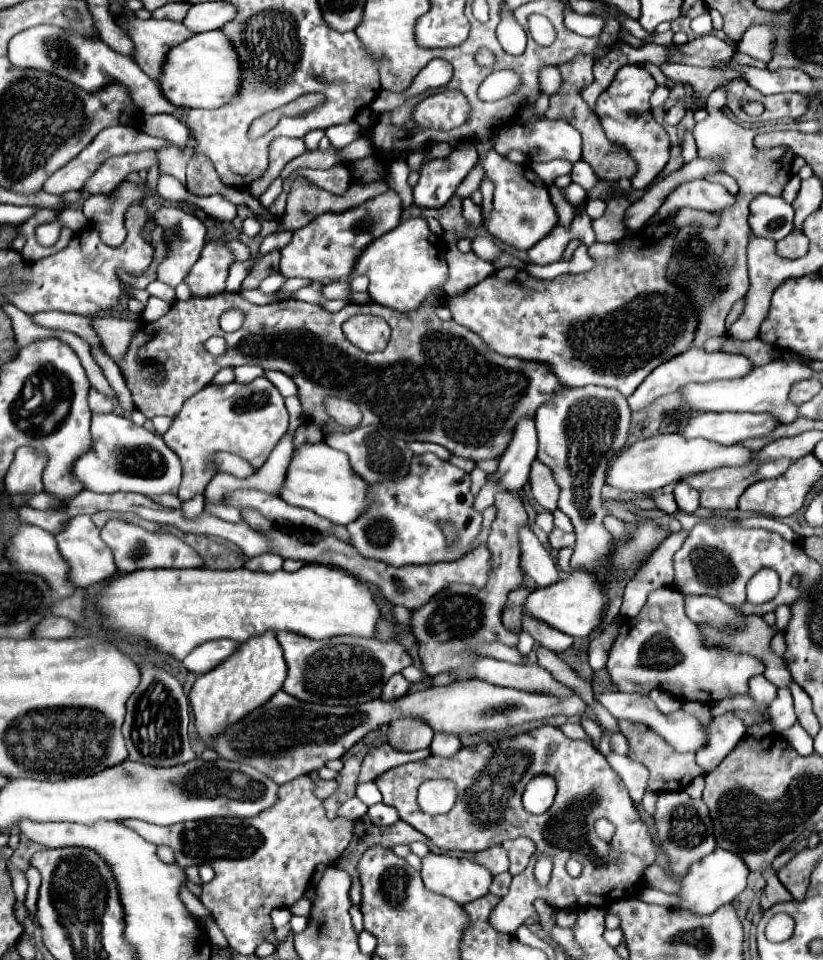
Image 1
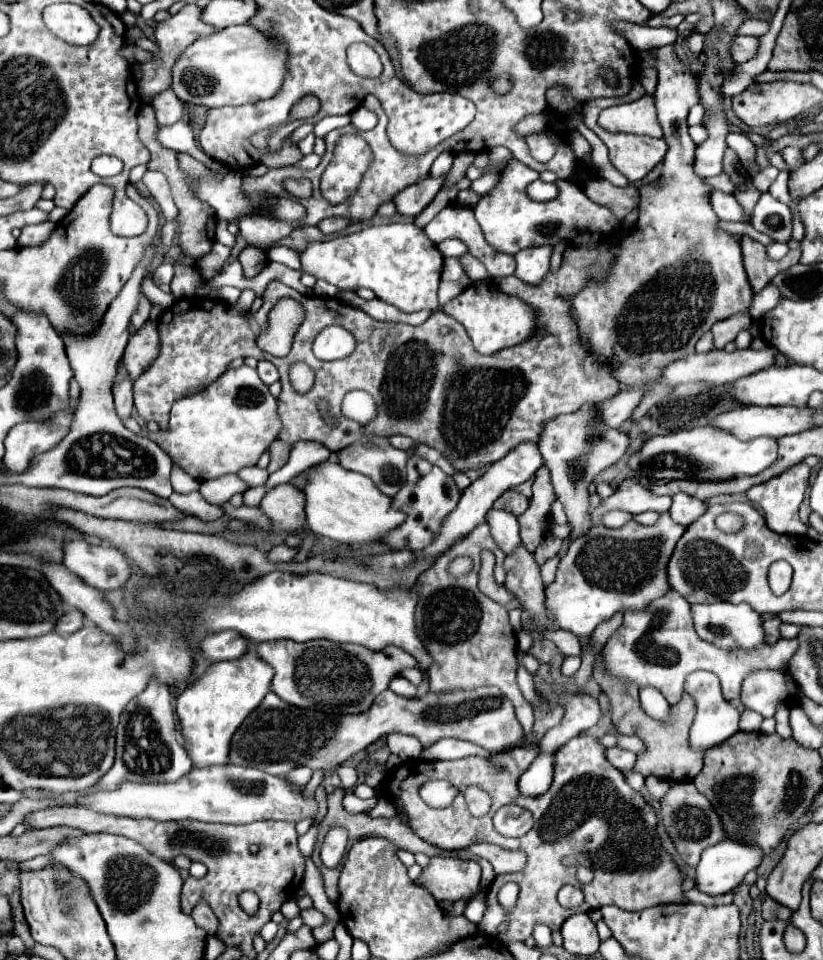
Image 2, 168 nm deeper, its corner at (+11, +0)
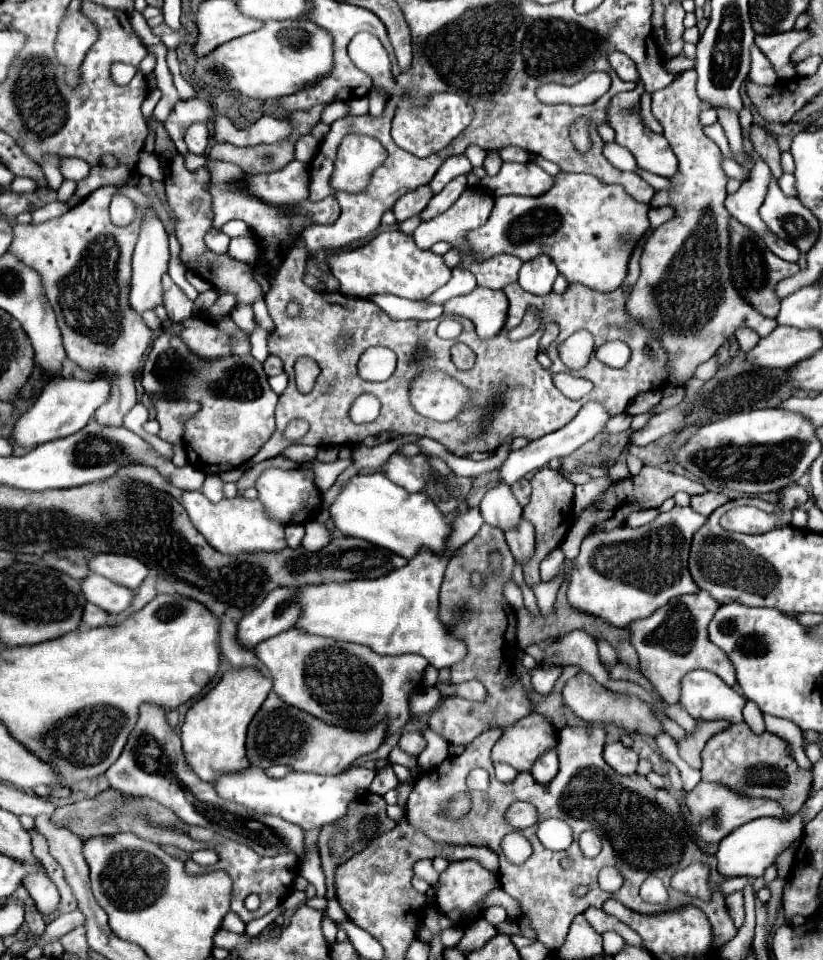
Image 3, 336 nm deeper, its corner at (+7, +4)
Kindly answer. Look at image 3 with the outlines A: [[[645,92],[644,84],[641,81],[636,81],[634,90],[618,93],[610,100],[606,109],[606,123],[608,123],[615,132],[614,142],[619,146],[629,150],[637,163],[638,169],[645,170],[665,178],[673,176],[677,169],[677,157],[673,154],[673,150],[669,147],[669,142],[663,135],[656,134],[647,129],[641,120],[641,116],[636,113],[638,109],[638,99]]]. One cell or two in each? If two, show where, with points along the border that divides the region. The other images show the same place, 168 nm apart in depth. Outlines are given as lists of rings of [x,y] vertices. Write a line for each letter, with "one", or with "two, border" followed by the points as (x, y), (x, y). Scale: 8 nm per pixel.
A: one

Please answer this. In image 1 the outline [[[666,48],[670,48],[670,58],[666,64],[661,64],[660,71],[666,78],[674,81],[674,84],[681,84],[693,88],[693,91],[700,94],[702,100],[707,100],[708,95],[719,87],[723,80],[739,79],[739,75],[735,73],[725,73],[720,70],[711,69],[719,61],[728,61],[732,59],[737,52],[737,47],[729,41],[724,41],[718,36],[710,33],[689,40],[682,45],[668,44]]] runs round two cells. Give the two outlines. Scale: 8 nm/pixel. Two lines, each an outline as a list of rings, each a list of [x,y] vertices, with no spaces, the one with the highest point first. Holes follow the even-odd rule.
[[[710,33],[689,40],[682,45],[668,44],[670,48],[670,64],[687,64],[697,67],[709,67],[719,61],[732,59],[737,47],[729,41],[724,41]]]
[[[666,62],[666,64],[661,64],[659,68],[666,78],[674,81],[674,84],[693,88],[693,91],[700,94],[702,100],[707,100],[708,95],[716,90],[723,80],[740,78],[735,73],[725,73],[709,67],[697,67],[687,64],[670,64]]]

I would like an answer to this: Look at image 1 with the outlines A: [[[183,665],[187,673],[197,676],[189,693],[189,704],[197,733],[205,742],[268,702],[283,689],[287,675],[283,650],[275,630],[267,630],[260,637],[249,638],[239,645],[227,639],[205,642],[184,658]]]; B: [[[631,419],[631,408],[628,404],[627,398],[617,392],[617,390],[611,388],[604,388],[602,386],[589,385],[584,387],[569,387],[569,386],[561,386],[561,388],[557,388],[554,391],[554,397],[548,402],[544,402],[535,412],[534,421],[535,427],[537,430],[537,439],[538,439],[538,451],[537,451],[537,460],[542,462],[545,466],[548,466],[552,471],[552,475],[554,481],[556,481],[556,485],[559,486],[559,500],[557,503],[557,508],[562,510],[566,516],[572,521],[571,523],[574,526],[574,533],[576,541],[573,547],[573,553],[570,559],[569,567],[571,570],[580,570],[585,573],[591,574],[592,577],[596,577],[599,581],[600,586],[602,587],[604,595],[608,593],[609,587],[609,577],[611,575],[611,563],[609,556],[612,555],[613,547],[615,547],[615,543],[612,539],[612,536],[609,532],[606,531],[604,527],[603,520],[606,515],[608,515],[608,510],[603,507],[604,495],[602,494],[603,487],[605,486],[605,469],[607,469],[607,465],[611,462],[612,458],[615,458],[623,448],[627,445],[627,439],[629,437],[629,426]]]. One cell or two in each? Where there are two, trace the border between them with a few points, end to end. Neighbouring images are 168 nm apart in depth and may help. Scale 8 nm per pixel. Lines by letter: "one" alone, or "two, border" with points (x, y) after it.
A: two, border (239, 645), (229, 656), (212, 669), (197, 676)
B: one

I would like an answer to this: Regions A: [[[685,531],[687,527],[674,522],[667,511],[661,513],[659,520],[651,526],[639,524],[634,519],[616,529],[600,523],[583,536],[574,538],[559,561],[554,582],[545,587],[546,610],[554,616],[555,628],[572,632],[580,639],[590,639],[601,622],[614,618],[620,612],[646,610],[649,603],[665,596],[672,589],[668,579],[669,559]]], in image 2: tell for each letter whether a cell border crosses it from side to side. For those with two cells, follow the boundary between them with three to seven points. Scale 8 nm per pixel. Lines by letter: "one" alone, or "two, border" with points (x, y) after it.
A: one

